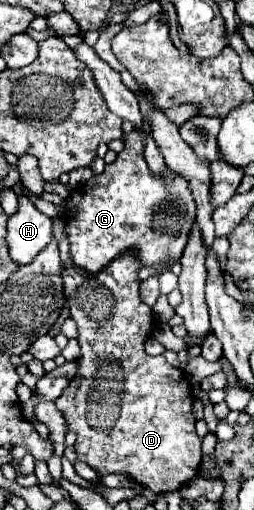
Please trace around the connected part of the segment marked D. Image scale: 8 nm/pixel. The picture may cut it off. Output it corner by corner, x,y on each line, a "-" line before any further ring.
125,253
119,259
111,261
103,271
99,271
97,275
89,275
85,271
81,271
75,265
67,265
63,269
63,283
65,283
65,297
67,297
67,305
71,309
71,319
75,319
77,327
79,327
79,345
81,345
81,359
79,363
79,373
75,379
71,379
71,385
63,391
63,395
55,401
57,409
63,413
67,427
73,429
77,433
77,441
75,441
75,451
77,457
81,461
85,461
91,469
95,469
99,473
99,477
105,477
109,473
121,473
131,477
133,481
137,481
139,485
155,491
155,493
167,493
167,491
177,491
179,487
183,487
187,481
195,479
199,473
199,465
201,465
201,437
197,437
195,433
195,417
191,413
191,403
193,403
193,393
191,393
191,383
189,379
183,375
181,369
173,367
171,363
167,363
165,357
151,357
145,353
145,339
153,333
155,325
153,325
153,311
141,303
139,299
139,279
137,279
137,271
141,269
139,261
135,259
133,253

